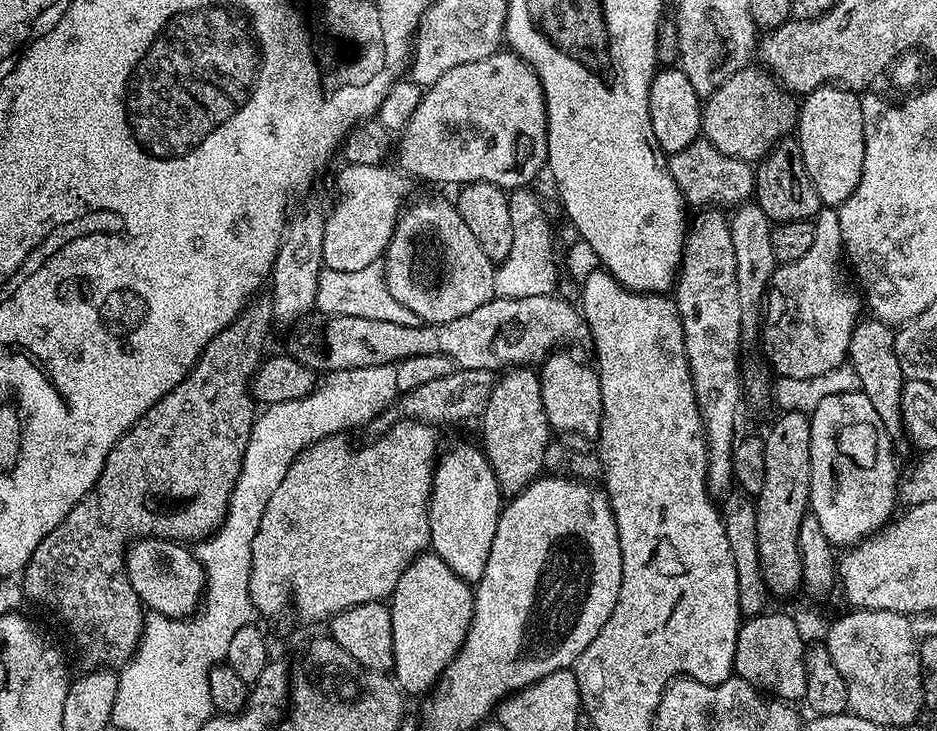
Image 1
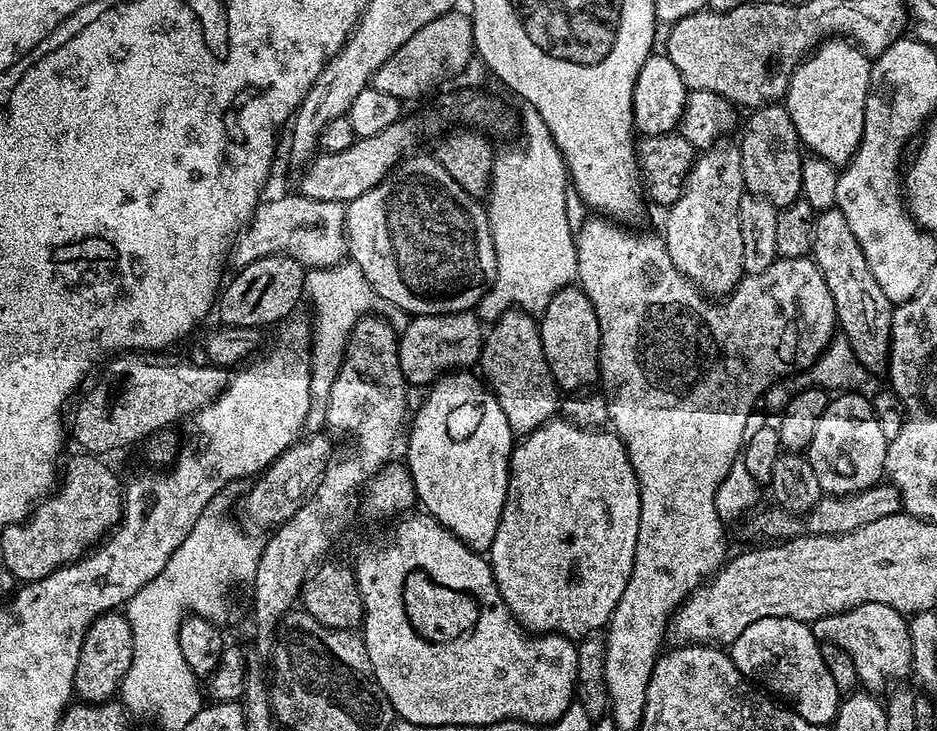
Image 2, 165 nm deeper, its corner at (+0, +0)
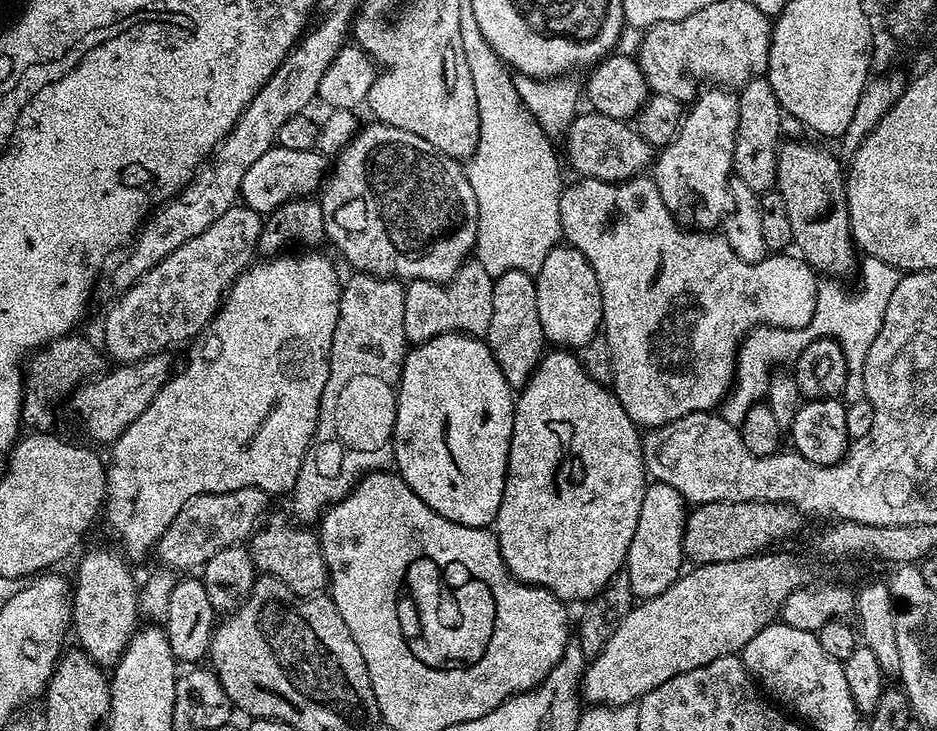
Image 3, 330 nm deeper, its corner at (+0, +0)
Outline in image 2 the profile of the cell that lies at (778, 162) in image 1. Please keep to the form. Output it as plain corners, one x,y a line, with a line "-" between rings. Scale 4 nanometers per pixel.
780,102
763,104
760,108
751,109
747,115
745,120
743,117
742,127
738,132
745,189
751,195
769,200
778,210
790,206
801,199
802,168
806,157
798,130
787,107

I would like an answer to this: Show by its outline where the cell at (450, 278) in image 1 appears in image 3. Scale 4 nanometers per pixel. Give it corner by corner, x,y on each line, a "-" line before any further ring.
371,123
365,128
363,125
357,131
356,137
335,157
330,168
330,175
325,179
322,191
319,193
318,199
322,206
324,234
327,243
329,245
332,243
353,264
353,269
356,272
368,272
371,276
395,278
401,282
429,280
435,284
442,284
446,280
451,280
456,275
456,271
473,255
478,234
478,202
474,198
474,190
470,190
465,165
459,160
434,150
434,146
430,146
430,142
426,142
426,138
418,138
418,134
398,130
389,124

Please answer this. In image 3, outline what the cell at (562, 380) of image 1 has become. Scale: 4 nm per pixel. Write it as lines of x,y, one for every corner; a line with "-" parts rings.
567,242
561,243
554,250
550,250
550,254
546,254
546,262
542,262
534,279
538,319
542,322
545,341
560,350
584,348
586,342
598,335
604,322
598,274
594,274
594,266
586,262
586,254
582,254

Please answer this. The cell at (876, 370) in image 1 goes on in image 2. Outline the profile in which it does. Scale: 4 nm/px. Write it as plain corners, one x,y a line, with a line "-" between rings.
833,206
817,215
810,258
818,266
822,278
826,278
843,339
850,342
858,362
862,362
869,374
883,377
888,370
894,305
886,294
882,294
882,286
878,286
878,281
874,279
866,254
862,254
862,246
858,246
858,238
854,238
846,222
846,214
842,214
840,208

